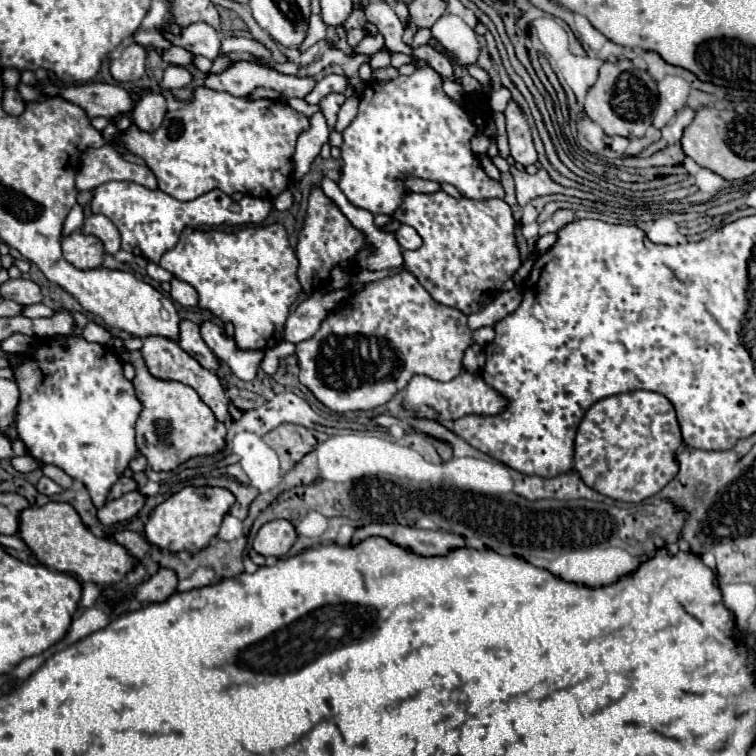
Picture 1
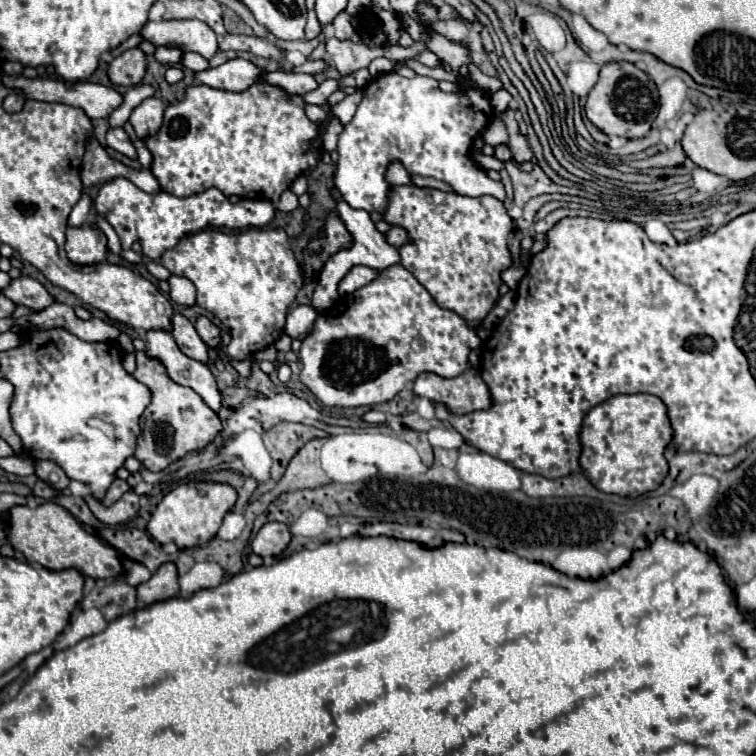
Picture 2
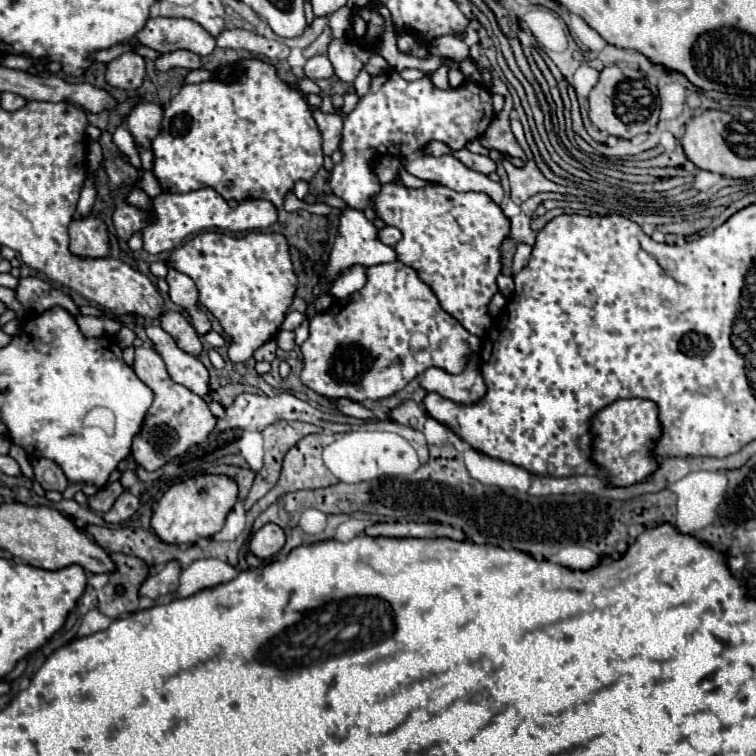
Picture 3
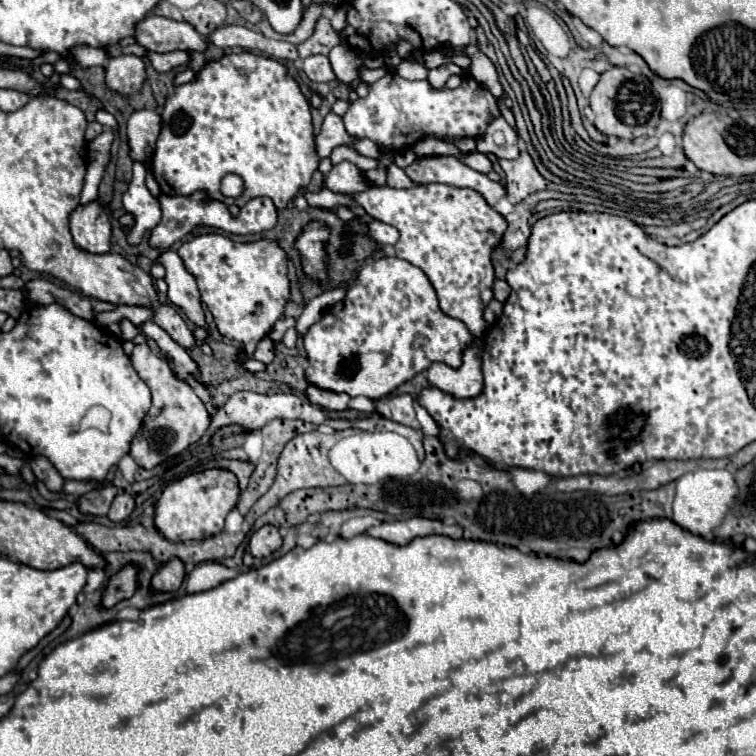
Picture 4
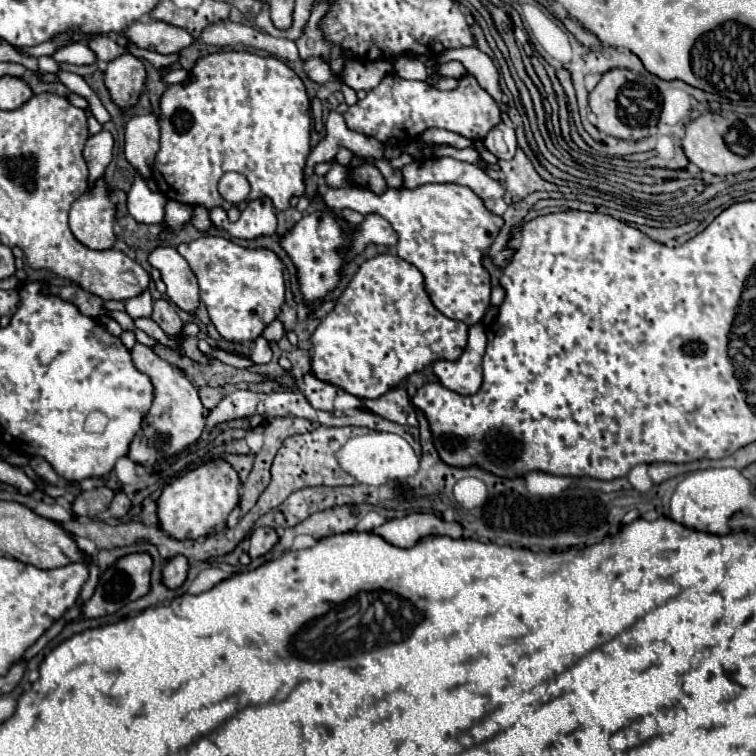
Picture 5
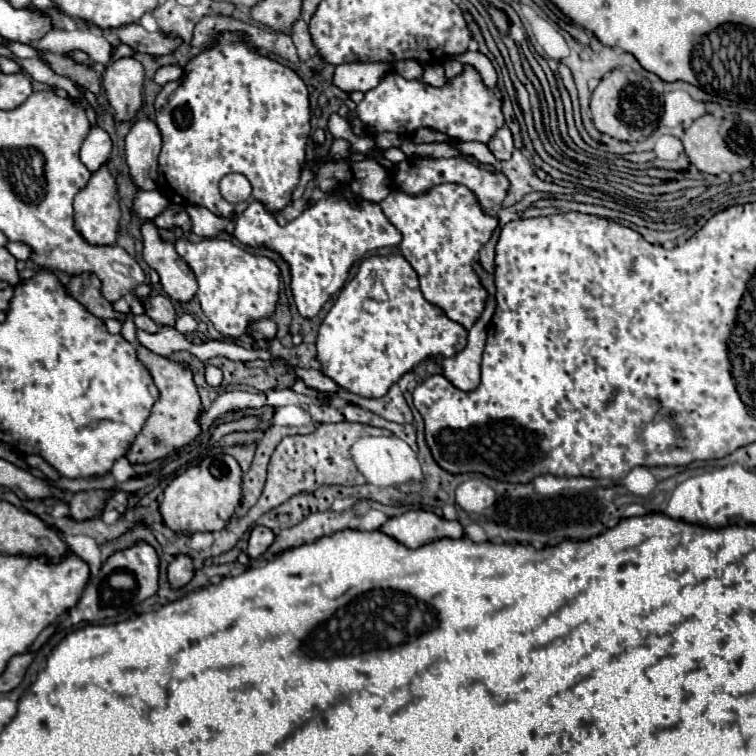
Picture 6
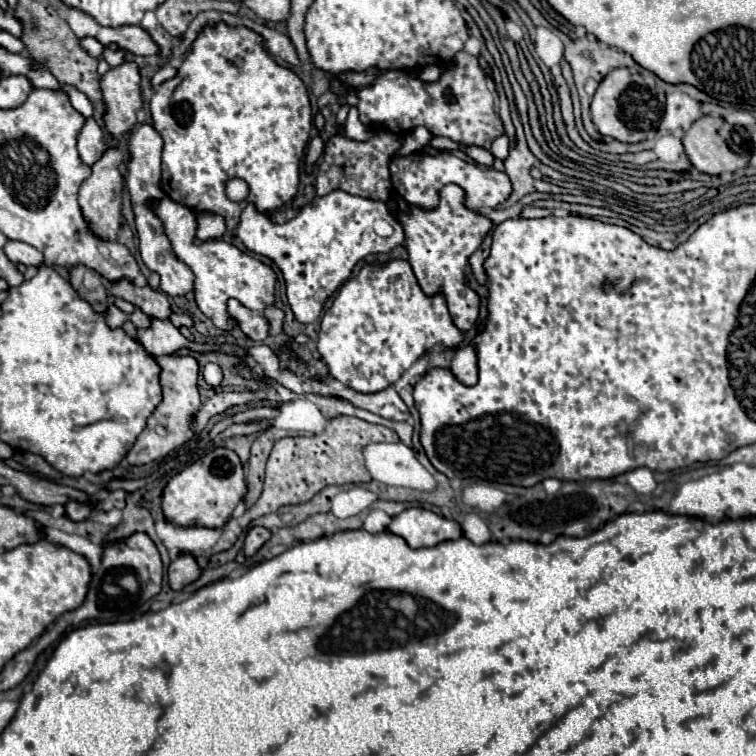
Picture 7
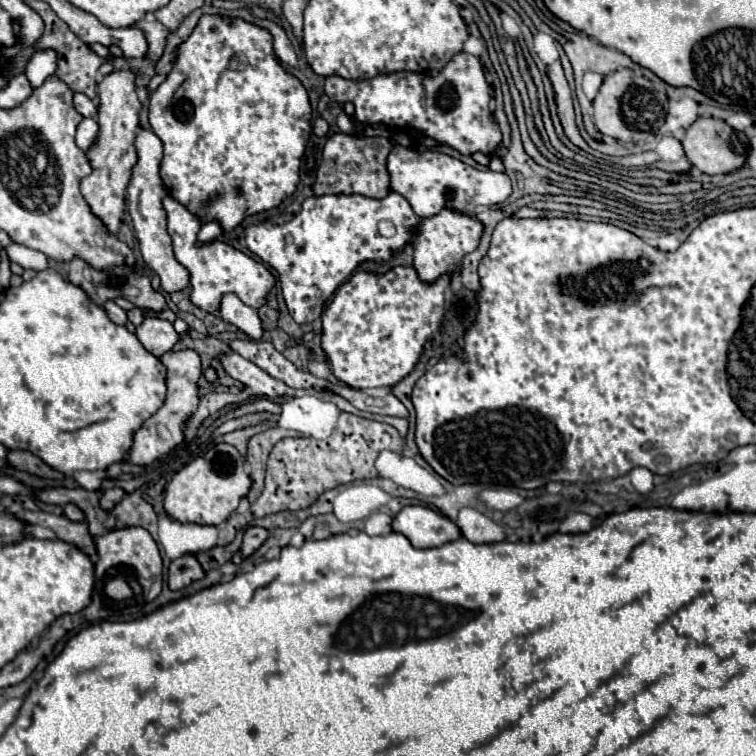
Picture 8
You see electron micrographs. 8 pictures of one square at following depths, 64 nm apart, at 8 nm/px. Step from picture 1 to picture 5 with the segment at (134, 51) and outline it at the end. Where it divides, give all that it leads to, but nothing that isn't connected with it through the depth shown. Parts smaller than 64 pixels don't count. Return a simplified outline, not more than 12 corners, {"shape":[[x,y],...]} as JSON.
{"shape":[[132,54],[108,62],[106,88],[120,108],[138,102],[144,64]]}

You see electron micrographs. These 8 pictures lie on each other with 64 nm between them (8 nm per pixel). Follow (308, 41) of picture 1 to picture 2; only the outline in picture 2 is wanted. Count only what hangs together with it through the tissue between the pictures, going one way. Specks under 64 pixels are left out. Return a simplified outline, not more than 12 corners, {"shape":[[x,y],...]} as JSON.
{"shape":[[307,11],[305,39],[316,38],[322,25],[314,11]]}

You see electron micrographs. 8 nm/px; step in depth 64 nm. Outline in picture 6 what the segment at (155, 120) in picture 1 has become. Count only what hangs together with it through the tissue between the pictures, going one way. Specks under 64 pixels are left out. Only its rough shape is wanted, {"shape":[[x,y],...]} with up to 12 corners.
{"shape":[[154,120],[132,122],[126,162],[136,186],[156,188],[162,138]]}

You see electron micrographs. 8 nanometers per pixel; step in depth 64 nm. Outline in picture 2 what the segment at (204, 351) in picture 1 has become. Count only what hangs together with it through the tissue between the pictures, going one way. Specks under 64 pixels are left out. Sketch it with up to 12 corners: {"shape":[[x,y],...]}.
{"shape":[[172,318],[170,334],[186,356],[206,364],[210,350],[194,324]]}

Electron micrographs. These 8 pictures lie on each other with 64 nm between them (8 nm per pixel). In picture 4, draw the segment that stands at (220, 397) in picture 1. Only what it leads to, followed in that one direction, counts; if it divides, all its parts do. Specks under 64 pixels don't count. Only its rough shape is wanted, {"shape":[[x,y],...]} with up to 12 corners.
{"shape":[[158,324],[142,326],[170,360],[176,378],[188,382],[200,374],[188,350]]}

